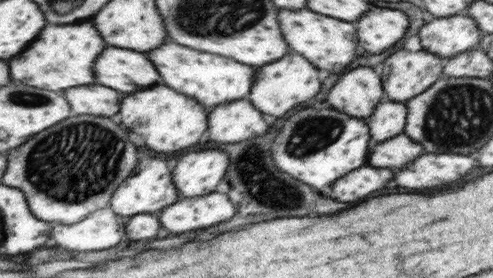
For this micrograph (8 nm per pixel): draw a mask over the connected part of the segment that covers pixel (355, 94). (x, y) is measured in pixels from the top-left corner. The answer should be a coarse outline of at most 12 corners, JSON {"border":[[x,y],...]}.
{"border":[[371,67],[345,73],[323,99],[337,111],[370,118],[383,97]]}

